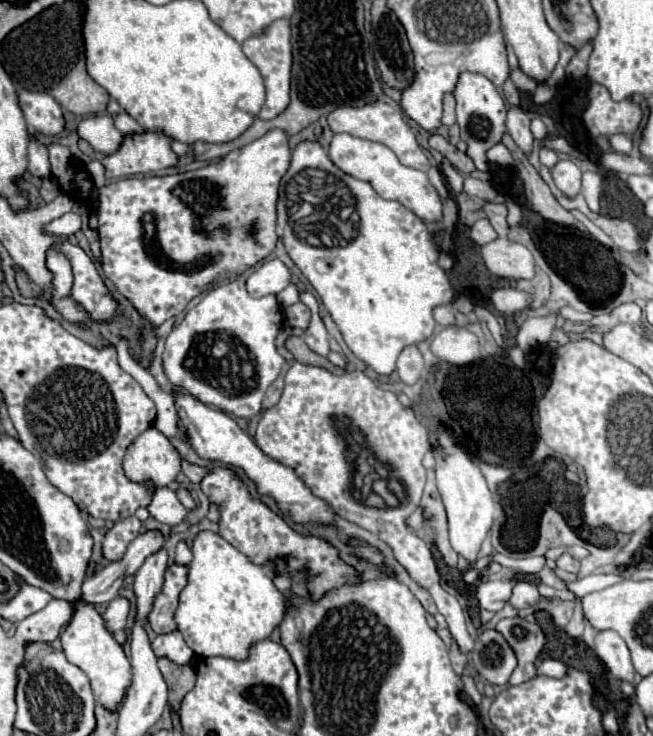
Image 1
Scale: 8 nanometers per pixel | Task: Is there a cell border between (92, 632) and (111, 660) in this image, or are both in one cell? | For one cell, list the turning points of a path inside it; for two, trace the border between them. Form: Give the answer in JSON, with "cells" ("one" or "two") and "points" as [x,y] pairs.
{"cells":"one","points":[[112,649]]}

